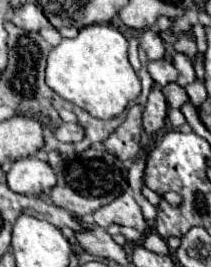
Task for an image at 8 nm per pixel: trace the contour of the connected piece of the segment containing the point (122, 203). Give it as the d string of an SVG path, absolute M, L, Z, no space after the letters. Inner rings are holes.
M123 193L113 203L97 209L93 213L93 221L103 229L107 229L111 223L127 225L127 227L133 227L133 229L141 231L141 235L145 235L147 229L149 229L147 221L141 215L141 209L135 203L135 199L131 197L131 193Z

